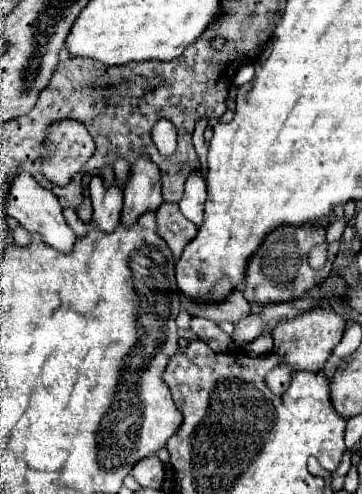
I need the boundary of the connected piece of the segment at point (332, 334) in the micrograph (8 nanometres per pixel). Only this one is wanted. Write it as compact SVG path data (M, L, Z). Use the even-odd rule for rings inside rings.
M316 308L312 312L306 312L304 316L298 316L296 320L286 320L276 324L274 328L274 354L284 358L284 364L270 370L266 374L266 386L282 396L286 388L290 386L290 378L294 372L322 372L328 356L332 354L334 346L340 342L344 332L344 320L340 314L336 314L332 308Z

